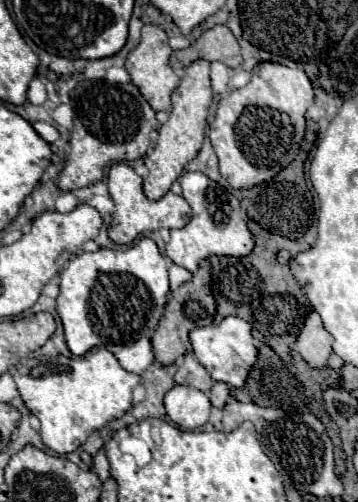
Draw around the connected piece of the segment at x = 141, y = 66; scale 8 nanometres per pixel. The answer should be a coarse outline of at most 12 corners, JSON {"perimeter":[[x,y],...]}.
{"perimeter":[[144,25],[126,71],[154,111],[180,83],[164,29]]}

